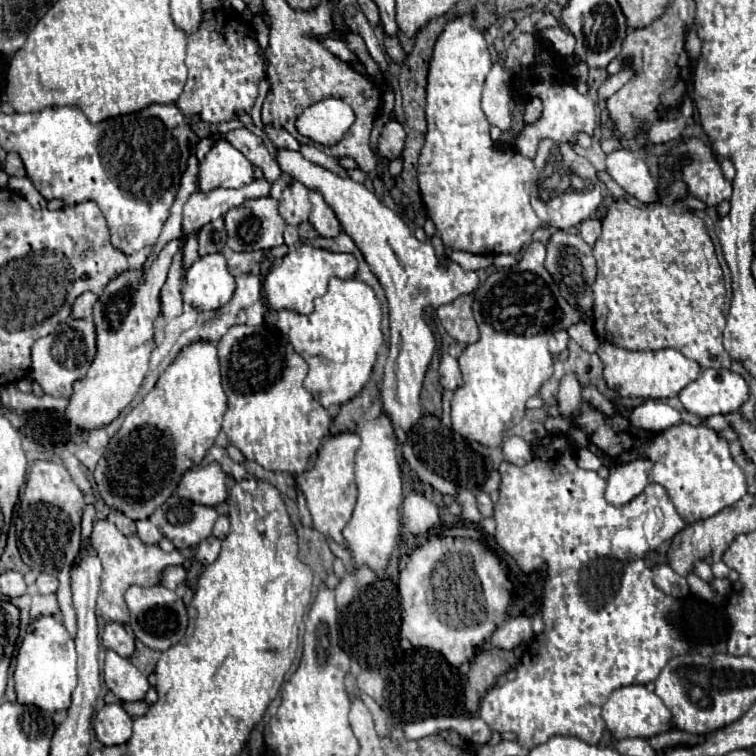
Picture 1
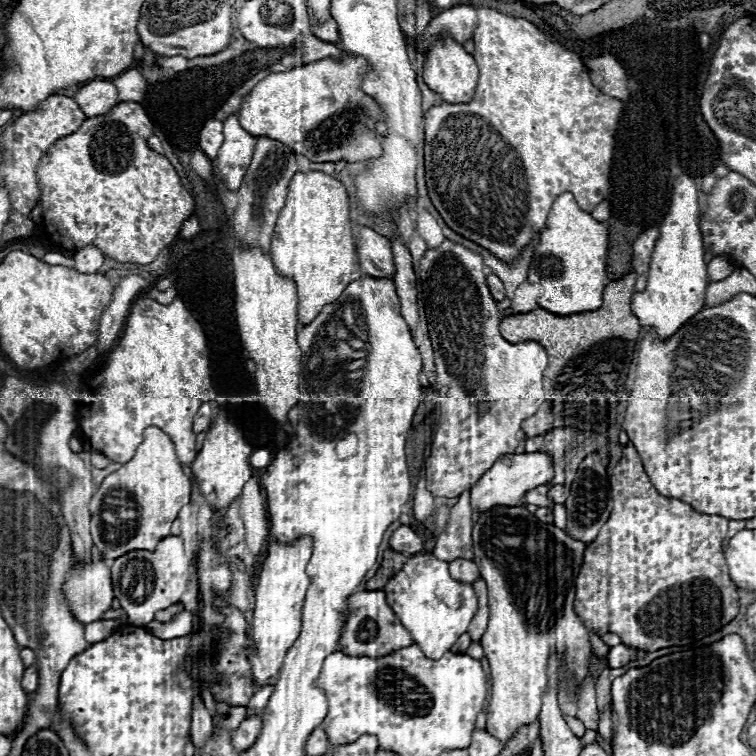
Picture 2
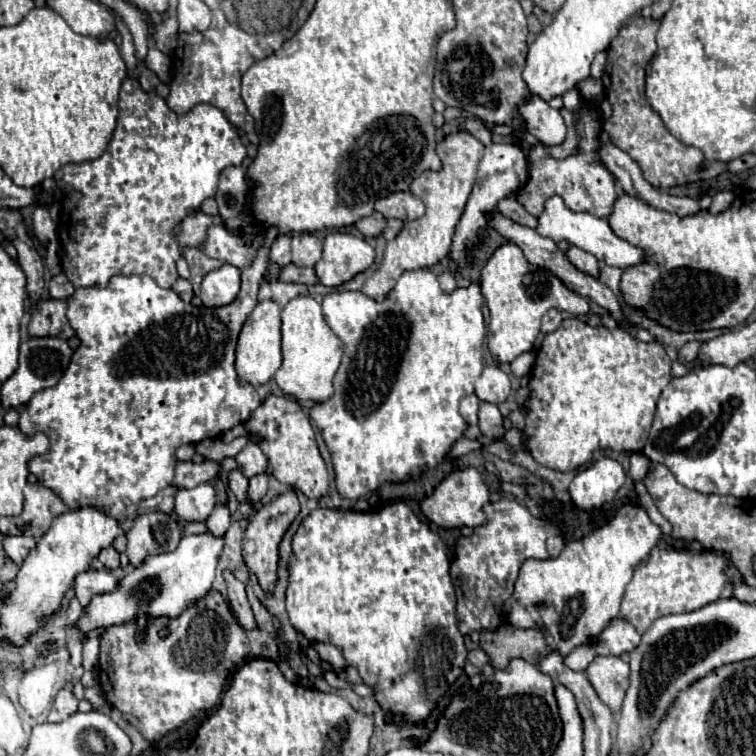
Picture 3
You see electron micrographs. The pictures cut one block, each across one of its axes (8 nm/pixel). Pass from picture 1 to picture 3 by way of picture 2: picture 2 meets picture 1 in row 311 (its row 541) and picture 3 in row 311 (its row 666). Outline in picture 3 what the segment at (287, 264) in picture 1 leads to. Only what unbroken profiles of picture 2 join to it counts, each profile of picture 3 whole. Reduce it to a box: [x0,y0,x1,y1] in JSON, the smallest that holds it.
[236,300,282,386]

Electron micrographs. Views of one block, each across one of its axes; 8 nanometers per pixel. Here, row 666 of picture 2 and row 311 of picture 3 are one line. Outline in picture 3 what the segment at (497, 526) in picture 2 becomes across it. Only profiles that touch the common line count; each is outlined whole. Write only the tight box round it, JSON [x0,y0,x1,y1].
[480,244,588,364]

